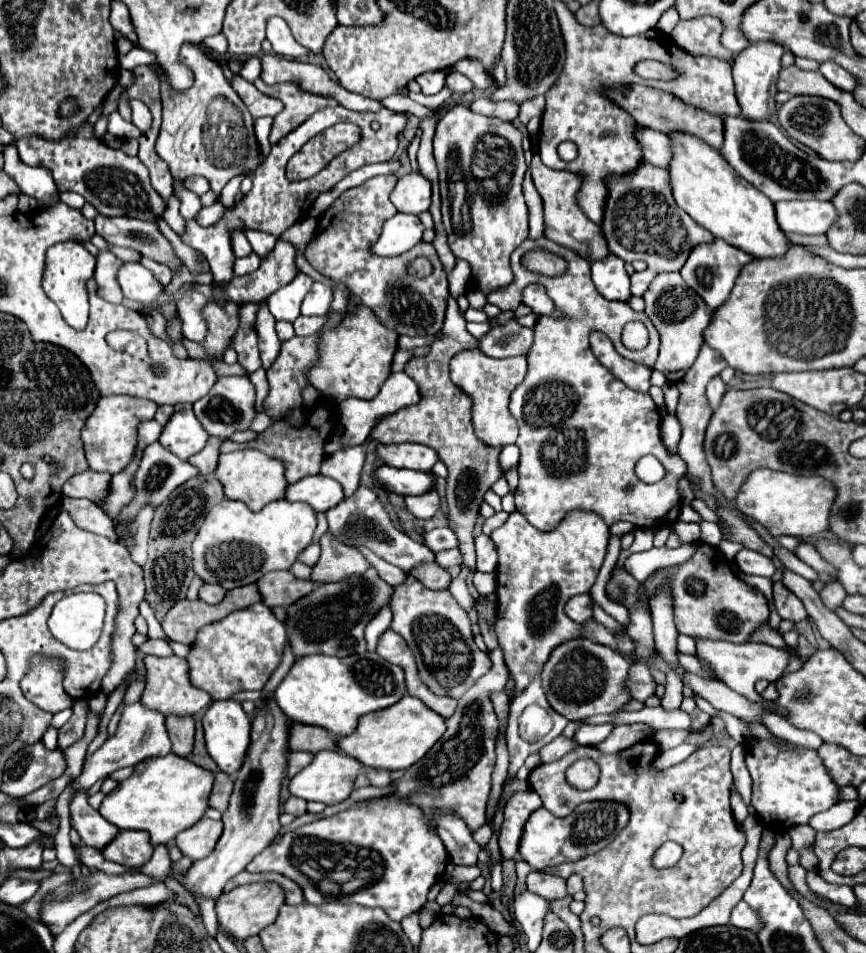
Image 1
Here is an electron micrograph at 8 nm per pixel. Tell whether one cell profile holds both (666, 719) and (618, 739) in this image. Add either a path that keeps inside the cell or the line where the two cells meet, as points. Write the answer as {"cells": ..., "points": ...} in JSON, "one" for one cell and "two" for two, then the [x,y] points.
{"cells":"two","points":[[615,726],[621,724],[632,724],[640,722],[647,723],[648,725],[650,725],[650,727],[653,727],[657,730]]}

